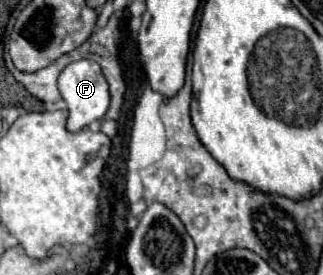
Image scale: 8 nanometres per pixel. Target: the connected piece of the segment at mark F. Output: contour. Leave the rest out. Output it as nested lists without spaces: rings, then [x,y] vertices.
[[[79,59],[79,61],[69,63],[59,75],[59,91],[69,107],[67,129],[71,133],[81,131],[83,127],[87,127],[89,123],[97,119],[103,119],[109,109],[109,85],[107,85],[107,79],[103,77],[99,63],[93,59]]]

